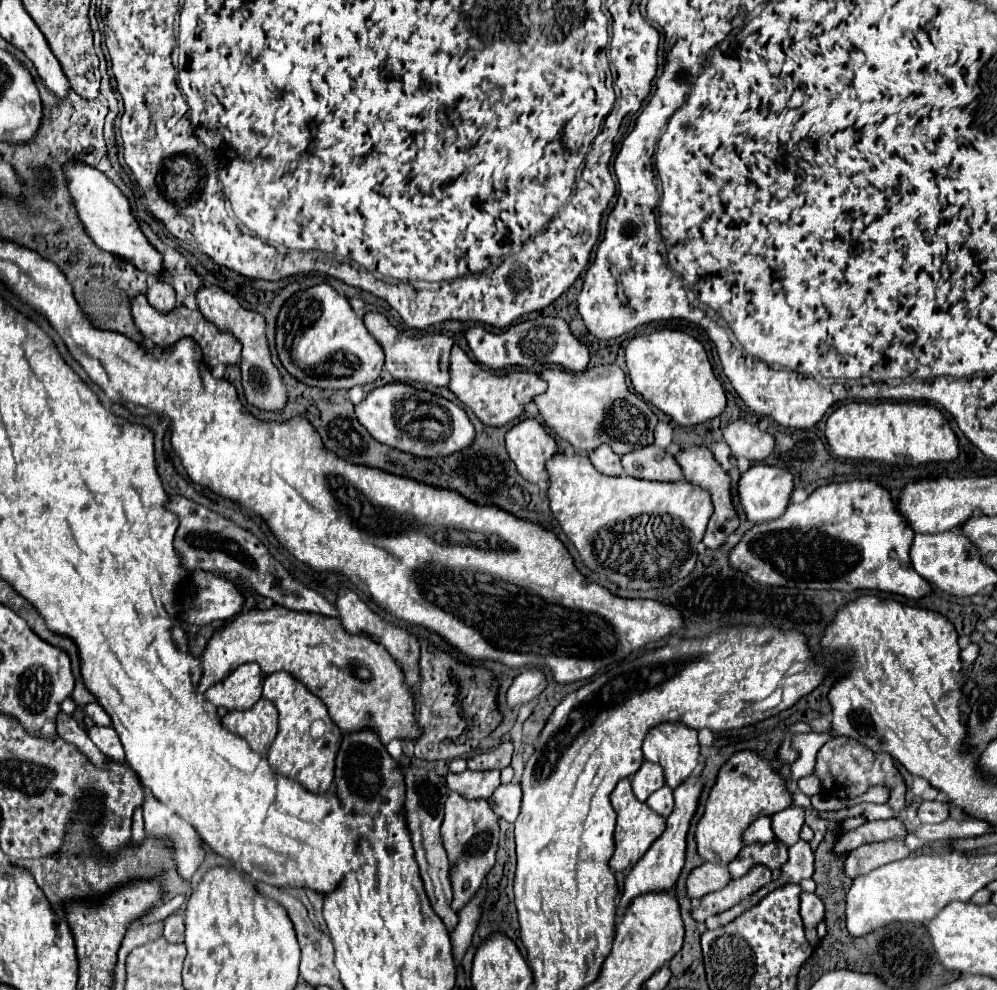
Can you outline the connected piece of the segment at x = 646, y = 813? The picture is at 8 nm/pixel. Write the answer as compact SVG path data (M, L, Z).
M623 778L613 794L611 794L611 804L617 812L617 826L615 826L615 852L611 856L611 870L613 872L623 872L633 868L641 856L647 852L647 848L665 832L665 818L653 812L645 802L639 802L631 790L629 778Z

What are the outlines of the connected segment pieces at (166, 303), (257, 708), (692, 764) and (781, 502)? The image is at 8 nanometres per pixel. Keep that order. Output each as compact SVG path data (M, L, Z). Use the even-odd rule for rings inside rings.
M155 280L151 282L149 290L147 290L147 300L153 308L161 310L161 312L169 312L177 302L175 302L175 290L171 284Z
M261 698L251 710L229 712L223 718L223 726L245 738L253 752L265 756L277 734L277 710L271 702Z
M659 724L649 730L643 742L643 756L663 768L669 788L677 788L699 764L697 732L683 724Z
M753 464L741 474L737 494L741 508L751 522L767 522L781 516L789 504L793 474L779 466Z

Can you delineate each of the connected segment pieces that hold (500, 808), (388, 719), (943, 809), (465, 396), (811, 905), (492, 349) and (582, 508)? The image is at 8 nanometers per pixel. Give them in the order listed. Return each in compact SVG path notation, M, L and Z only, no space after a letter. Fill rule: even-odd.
M501 784L491 796L493 810L499 818L507 822L515 822L521 808L521 786L519 784Z
M271 606L269 610L253 608L241 612L237 618L231 618L225 626L215 630L199 656L199 662L203 668L199 692L205 692L209 686L225 680L243 662L255 662L261 666L263 676L287 672L305 684L323 700L331 720L343 732L371 726L377 730L383 744L389 744L393 738L419 736L419 728L413 718L415 704L411 690L403 684L397 662L369 636L345 632L337 618L297 612L285 606ZM367 714L371 714L371 718L365 718Z
M933 800L933 802L923 802L917 810L917 816L919 820L925 824L937 824L937 822L943 822L947 816L949 816L949 804L947 802L939 802L939 800Z
M457 344L451 348L451 364L449 364L449 384L447 388L465 404L469 406L475 416L487 424L487 426L505 426L507 422L511 422L513 418L517 418L525 404L531 402L537 394L545 392L547 384L545 380L535 374L535 372L527 372L527 370L513 370L507 374L497 374L491 370L485 370L481 364L473 362L463 348L459 348Z
M803 892L801 894L801 918L803 920L805 934L811 946L819 944L817 938L817 924L824 919L825 907L815 893Z
M537 316L523 320L519 324L513 324L511 328L495 334L485 330L483 326L473 326L465 332L467 344L475 356L477 362L501 370L507 366L523 366L523 368L533 368L533 366L545 366L545 364L559 364L565 370L581 372L589 364L589 350L587 346L573 334L569 328L569 322L563 318L555 316Z
M599 446L591 450L589 458L579 454L573 456L555 454L545 464L549 472L547 496L549 496L551 512L557 518L565 536L575 544L583 564L589 570L607 576L617 586L631 590L661 588L685 578L695 566L697 544L703 540L703 532L707 528L709 516L713 514L709 492L685 482L685 479L677 482L650 482L631 478L623 474L621 456L617 456L609 446Z

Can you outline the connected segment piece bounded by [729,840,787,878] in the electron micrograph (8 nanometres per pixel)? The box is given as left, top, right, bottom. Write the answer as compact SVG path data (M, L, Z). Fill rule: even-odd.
M779 840L769 844L751 844L745 846L737 858L729 864L731 878L741 878L753 864L765 864L767 868L775 870L787 862L787 846Z

